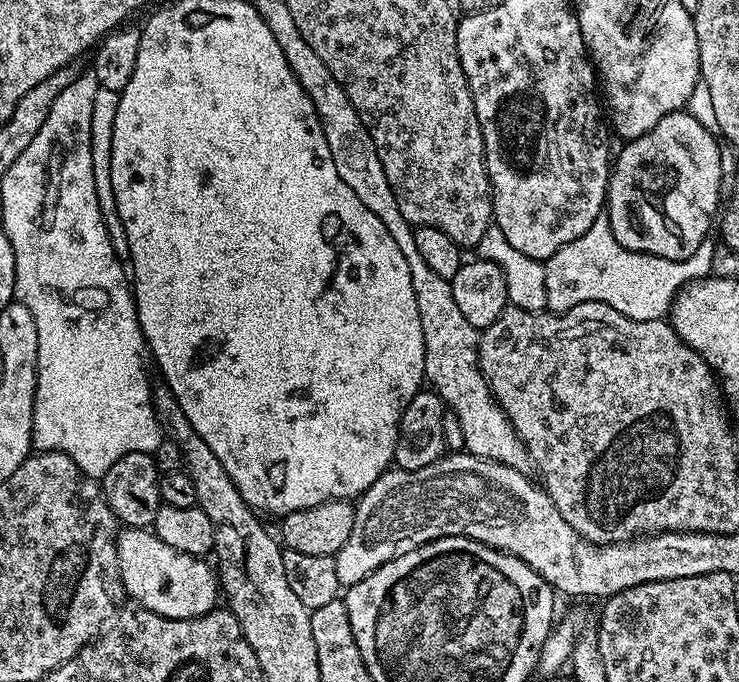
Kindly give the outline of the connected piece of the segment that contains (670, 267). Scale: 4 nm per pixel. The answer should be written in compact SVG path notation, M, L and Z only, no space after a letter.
M607 218L595 220L582 238L574 238L574 242L562 246L562 250L543 261L547 311L559 314L582 302L602 302L614 306L614 310L626 318L663 320L671 313L672 301L685 285L711 275L714 249L705 242L690 259L684 260L631 252L614 238Z

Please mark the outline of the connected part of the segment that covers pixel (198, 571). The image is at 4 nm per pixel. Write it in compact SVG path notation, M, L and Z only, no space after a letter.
M121 527L116 537L116 549L118 570L129 601L154 614L179 620L198 618L217 607L220 585L217 573L207 559L182 554L182 550L174 550L174 546L166 546L162 538L146 528Z

